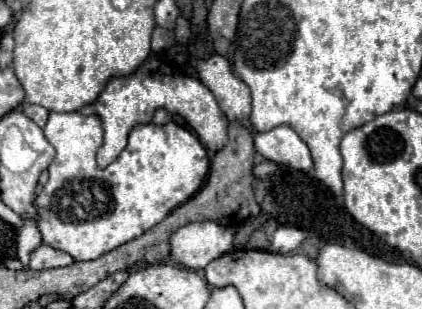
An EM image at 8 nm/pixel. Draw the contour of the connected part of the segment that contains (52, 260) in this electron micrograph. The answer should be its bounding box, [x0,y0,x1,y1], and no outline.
[33,244,74,270]

